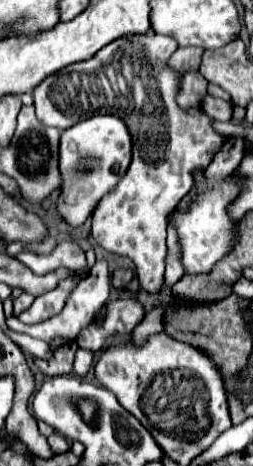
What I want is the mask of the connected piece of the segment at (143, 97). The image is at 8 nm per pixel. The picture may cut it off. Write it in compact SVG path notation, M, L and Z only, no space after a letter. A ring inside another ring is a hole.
M148 32L146 36L128 36L128 38L122 38L122 40L116 40L108 46L104 46L96 56L92 56L90 60L84 60L84 62L76 62L76 64L70 64L66 68L62 68L60 72L44 78L32 92L34 96L34 106L36 106L36 116L40 118L40 122L44 122L46 126L56 126L60 130L66 130L74 124L78 124L80 120L86 120L90 116L96 116L96 114L110 114L110 100L114 100L114 112L124 118L128 122L128 130L134 138L134 158L130 162L130 168L128 172L122 176L122 180L116 184L114 190L110 190L100 202L98 206L94 208L94 214L92 214L92 238L108 252L114 252L118 256L126 256L130 258L134 264L136 264L136 274L140 278L140 286L150 292L152 296L160 296L162 292L162 284L164 284L164 270L166 270L166 222L168 222L168 214L178 206L178 202L190 192L192 188L192 170L196 168L206 168L210 162L212 162L212 154L216 154L216 146L220 146L220 142L224 142L224 136L222 134L216 134L212 130L212 120L204 114L202 108L192 108L192 110L180 110L178 104L176 104L176 92L178 92L178 84L180 84L180 76L174 74L174 70L168 70L166 62L168 58L172 56L172 52L176 50L176 42L172 42L172 38L168 36L162 36L162 34L156 34L156 32Z

